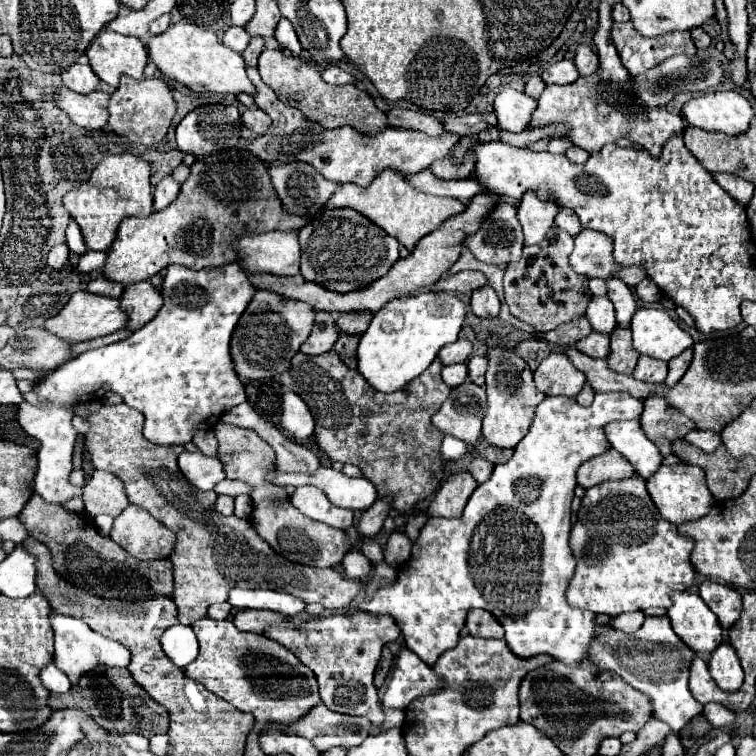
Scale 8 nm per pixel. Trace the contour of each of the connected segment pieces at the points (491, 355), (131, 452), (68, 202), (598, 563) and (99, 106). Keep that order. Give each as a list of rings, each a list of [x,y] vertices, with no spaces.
[[[499,337],[487,353],[489,367],[485,373],[485,389],[487,389],[487,413],[483,417],[483,437],[487,445],[495,445],[501,449],[515,447],[523,435],[527,435],[531,427],[531,419],[535,415],[535,407],[545,399],[543,393],[535,391],[533,373],[529,365],[509,347],[505,337]]]
[[[125,403],[101,405],[89,417],[89,423],[91,431],[85,435],[85,445],[95,469],[105,469],[121,477],[129,501],[147,509],[177,535],[177,545],[169,559],[175,571],[173,599],[181,623],[193,625],[197,619],[205,617],[211,605],[227,601],[233,587],[283,591],[303,599],[305,603],[321,603],[329,611],[347,607],[361,591],[361,581],[343,577],[337,569],[297,565],[277,555],[255,533],[247,519],[217,515],[217,511],[213,511],[217,493],[199,491],[179,471],[177,455],[183,447],[161,447],[149,443],[141,433],[143,415],[137,409],[127,407]]]
[[[107,155],[91,173],[89,181],[71,189],[63,197],[65,211],[77,221],[85,243],[93,251],[107,251],[125,217],[147,217],[153,213],[153,193],[149,183],[149,163],[137,155]]]
[[[641,477],[605,481],[601,485],[587,489],[579,507],[579,521],[571,529],[569,543],[577,559],[577,569],[567,589],[567,601],[579,609],[589,609],[593,613],[607,613],[609,617],[615,617],[625,611],[645,611],[647,607],[669,609],[671,593],[687,591],[695,583],[695,569],[689,561],[689,555],[695,545],[693,539],[679,535],[677,525],[667,523],[659,515]]]
[[[23,85],[21,95],[25,99],[53,101],[61,111],[69,115],[69,119],[73,119],[73,123],[77,123],[77,127],[103,129],[107,125],[107,93],[93,91],[89,95],[77,95],[75,91],[69,91],[65,87],[47,91],[39,85]]]

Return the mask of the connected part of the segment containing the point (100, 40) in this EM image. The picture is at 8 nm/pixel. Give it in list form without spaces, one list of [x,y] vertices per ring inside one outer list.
[[[103,29],[91,41],[85,55],[95,75],[111,87],[119,85],[119,75],[123,73],[133,79],[143,79],[143,69],[147,65],[147,49],[137,37],[119,35],[109,29]]]

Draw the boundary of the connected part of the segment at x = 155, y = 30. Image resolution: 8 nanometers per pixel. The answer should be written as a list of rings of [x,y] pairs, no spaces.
[[[161,15],[157,21],[151,23],[149,31],[151,31],[151,35],[161,35],[161,33],[167,31],[169,25],[171,25],[171,17],[169,17],[169,15]]]

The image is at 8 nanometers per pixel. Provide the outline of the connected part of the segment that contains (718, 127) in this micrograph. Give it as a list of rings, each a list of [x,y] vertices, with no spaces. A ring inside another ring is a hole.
[[[715,91],[691,97],[681,115],[705,131],[723,131],[727,135],[745,133],[755,117],[749,101],[737,91]]]

